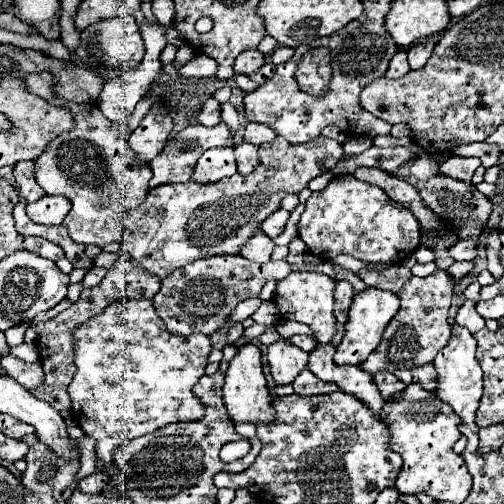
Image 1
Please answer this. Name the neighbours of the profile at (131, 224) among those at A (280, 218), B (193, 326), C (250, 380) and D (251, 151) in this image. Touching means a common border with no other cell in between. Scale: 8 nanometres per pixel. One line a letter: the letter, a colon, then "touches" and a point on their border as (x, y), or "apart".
A: touches (267, 217)
B: touches (200, 258)
C: apart
D: touches (255, 167)

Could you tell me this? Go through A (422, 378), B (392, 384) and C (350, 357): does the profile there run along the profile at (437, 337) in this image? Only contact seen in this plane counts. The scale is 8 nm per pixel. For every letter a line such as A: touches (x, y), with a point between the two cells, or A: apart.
A: touches (421, 365)
B: touches (383, 371)
C: touches (384, 330)

